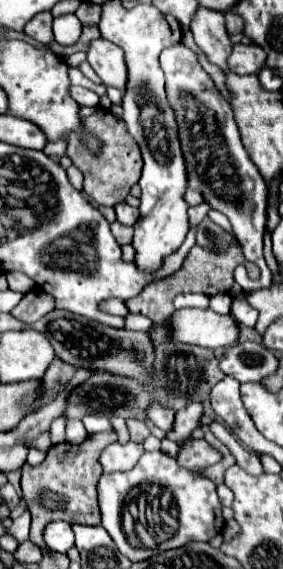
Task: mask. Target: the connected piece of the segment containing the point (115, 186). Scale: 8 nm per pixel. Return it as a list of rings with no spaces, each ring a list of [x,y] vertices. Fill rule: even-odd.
[[[98,110],[92,116],[84,118],[86,128],[94,132],[104,142],[102,156],[90,156],[86,148],[82,148],[80,140],[70,140],[68,142],[68,156],[74,162],[74,166],[84,174],[84,192],[102,206],[116,206],[118,202],[124,202],[126,196],[130,194],[130,188],[140,180],[140,170],[142,170],[142,154],[140,146],[136,140],[130,136],[126,124],[118,118],[114,118],[108,110]]]

